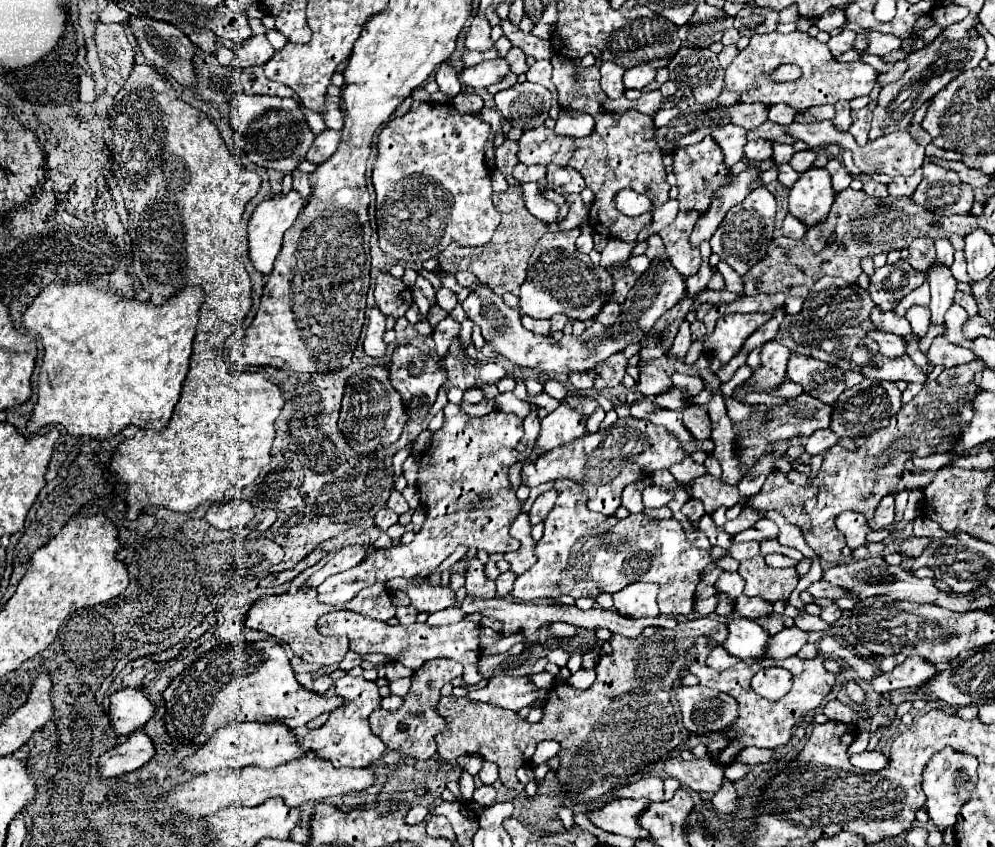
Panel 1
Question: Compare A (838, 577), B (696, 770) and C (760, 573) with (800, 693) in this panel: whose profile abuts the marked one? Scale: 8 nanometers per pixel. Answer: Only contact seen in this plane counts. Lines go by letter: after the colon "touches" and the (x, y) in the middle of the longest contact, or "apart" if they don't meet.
A: apart
B: touches (715, 762)
C: apart

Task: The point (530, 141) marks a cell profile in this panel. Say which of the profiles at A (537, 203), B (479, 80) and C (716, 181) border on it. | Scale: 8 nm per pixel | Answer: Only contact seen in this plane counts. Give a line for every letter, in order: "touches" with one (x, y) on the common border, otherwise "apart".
A: apart
B: apart
C: apart

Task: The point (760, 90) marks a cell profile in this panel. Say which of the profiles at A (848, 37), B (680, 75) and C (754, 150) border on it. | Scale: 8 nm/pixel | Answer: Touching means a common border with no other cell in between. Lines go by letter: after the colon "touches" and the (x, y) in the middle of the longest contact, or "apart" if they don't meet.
A: touches (829, 51)
B: touches (724, 79)
C: apart

